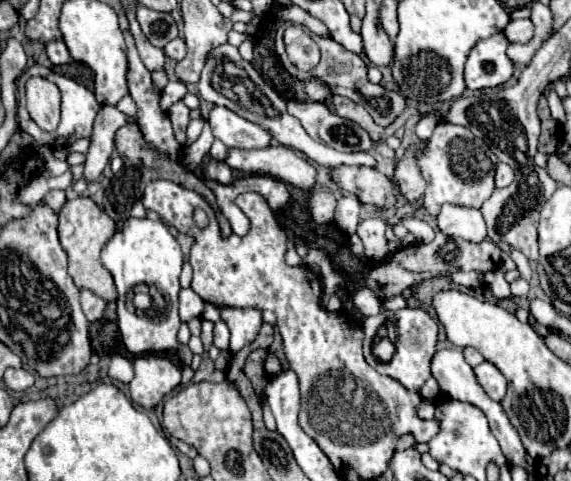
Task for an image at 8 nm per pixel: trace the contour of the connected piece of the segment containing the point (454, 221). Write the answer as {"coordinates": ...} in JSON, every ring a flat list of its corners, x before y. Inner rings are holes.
{"coordinates":[[447,204,437,218,437,226,451,238,463,238,469,242,483,242,487,238,485,220,475,208,457,208]]}

